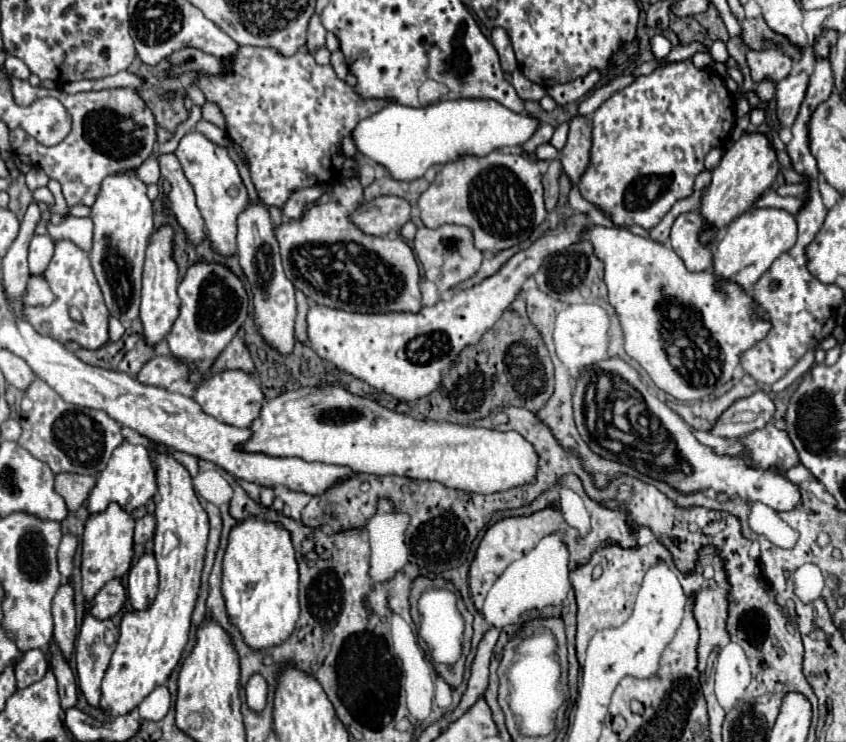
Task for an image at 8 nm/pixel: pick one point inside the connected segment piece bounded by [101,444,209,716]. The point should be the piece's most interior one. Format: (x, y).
(151, 642)

